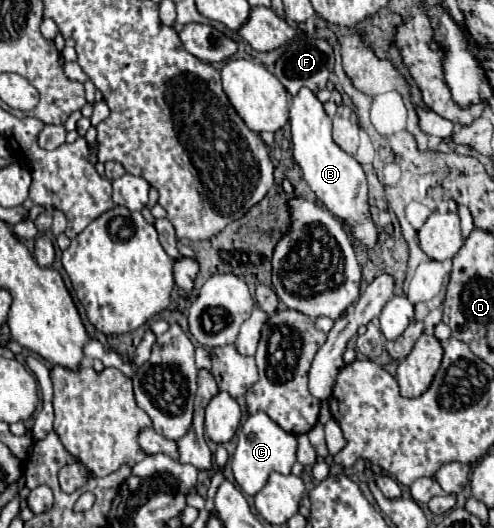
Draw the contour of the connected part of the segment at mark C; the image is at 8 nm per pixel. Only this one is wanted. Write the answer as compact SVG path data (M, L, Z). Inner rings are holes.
M264 412L248 416L246 424L238 430L238 446L236 446L236 452L232 458L232 472L234 472L238 486L246 494L254 496L264 488L264 484L272 472L290 474L290 470L296 462L296 448L298 448L296 436L282 430Z

